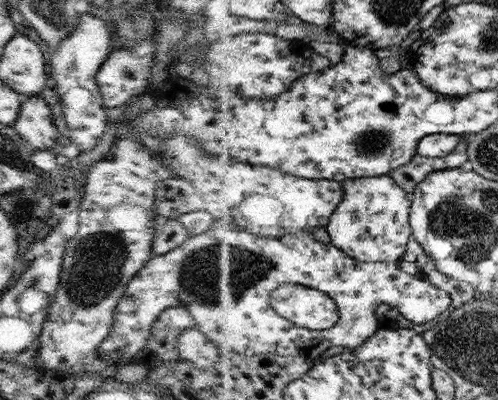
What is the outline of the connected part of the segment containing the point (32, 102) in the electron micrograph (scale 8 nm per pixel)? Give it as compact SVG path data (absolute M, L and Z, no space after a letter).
M42 95L23 98L13 127L34 150L50 150L57 143L58 131L51 108Z

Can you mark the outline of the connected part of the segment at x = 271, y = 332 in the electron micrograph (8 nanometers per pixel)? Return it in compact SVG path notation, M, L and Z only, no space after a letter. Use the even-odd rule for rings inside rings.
M222 223L218 227L213 227L204 231L202 234L189 235L189 237L178 247L166 254L155 255L148 259L148 262L144 264L143 268L136 273L136 276L132 278L132 281L126 286L123 297L120 298L115 308L113 327L111 333L104 339L104 342L100 343L98 347L98 354L101 359L104 359L108 364L112 365L124 365L131 364L131 359L138 354L138 352L146 351L151 336L151 326L156 322L159 314L164 312L170 307L186 307L190 314L195 320L196 326L212 341L216 346L222 346L222 351L236 351L243 355L254 356L257 354L268 354L268 353L281 353L282 355L288 356L305 356L310 361L314 358L322 357L332 346L345 346L347 350L354 350L360 348L363 344L366 344L372 336L378 332L378 318L376 318L376 308L380 304L391 304L397 307L403 315L411 321L417 322L419 325L426 324L426 322L432 322L436 320L438 316L442 316L444 312L450 310L452 306L452 296L450 292L446 292L442 288L436 287L433 283L428 280L423 280L409 274L408 271L403 269L401 261L396 262L368 262L361 261L360 259L354 258L347 252L344 252L339 246L336 246L333 242L325 244L316 240L311 232L304 232L298 234L289 234L282 238L276 237L265 237L254 233L245 235L242 231L234 229L228 226L226 223ZM286 284L300 284L308 287L315 287L317 290L322 290L324 293L334 297L339 302L342 317L338 325L330 330L322 330L313 332L310 329L300 328L296 326L295 322L284 318L278 310L272 306L272 297L276 290L279 290L283 285Z

